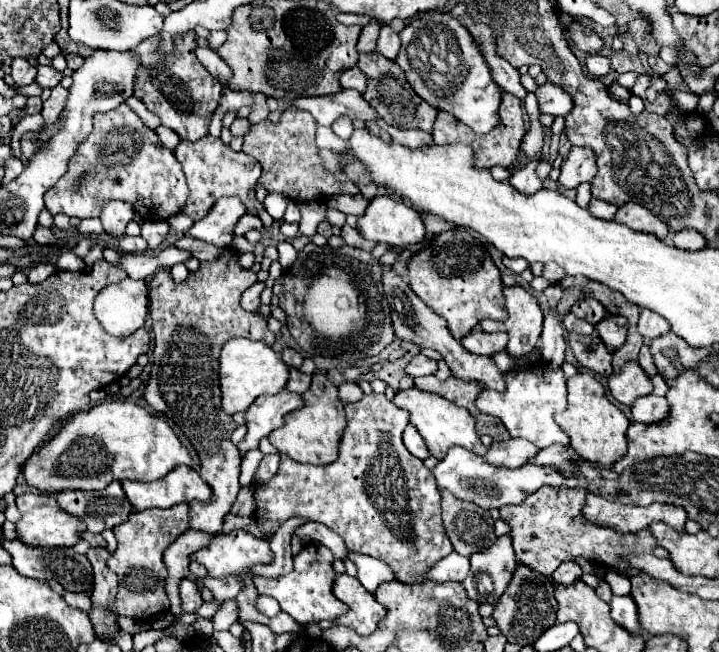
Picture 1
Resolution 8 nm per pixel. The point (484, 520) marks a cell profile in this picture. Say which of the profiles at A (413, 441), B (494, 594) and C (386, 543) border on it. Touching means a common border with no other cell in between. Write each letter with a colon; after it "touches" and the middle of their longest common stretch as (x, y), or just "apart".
A: apart
B: touches (484, 549)
C: touches (442, 521)

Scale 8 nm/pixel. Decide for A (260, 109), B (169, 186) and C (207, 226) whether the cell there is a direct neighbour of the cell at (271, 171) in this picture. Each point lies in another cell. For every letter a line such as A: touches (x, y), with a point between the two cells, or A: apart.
A: touches (260, 121)
B: apart
C: apart

